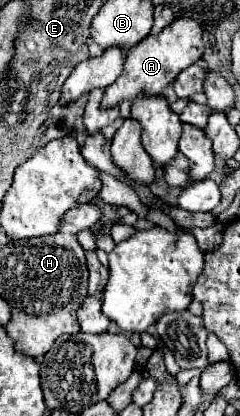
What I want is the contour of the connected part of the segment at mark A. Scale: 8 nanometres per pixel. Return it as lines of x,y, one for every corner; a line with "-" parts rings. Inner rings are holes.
191,16
175,18
159,34
149,34
137,46
127,50
127,60
125,60
125,68
123,68
121,76
111,86
105,88
103,108
111,108
115,104
121,104
123,100
135,100
143,92
161,94
167,86
171,86
171,82
175,80
175,74
179,74
179,70
185,70
187,66
195,64
203,56
203,50
205,50
203,26

